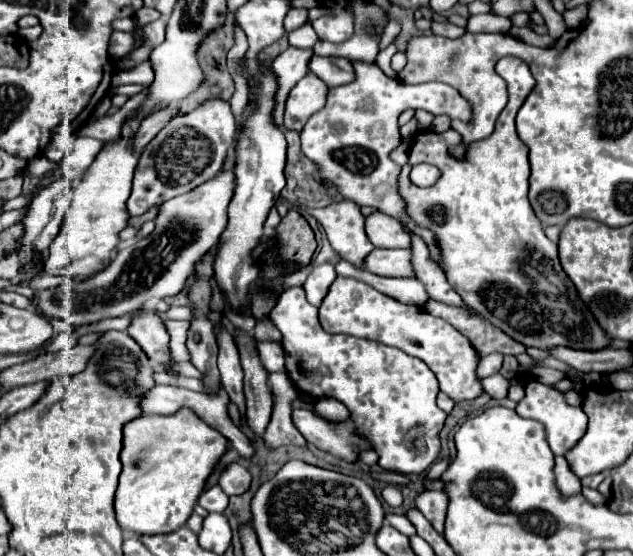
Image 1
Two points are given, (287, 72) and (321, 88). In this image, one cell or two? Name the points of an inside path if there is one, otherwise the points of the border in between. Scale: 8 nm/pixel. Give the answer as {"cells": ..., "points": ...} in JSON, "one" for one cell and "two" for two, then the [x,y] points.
{"cells":"two","points":[[281,127],[283,105],[286,98],[290,90],[309,71]]}

